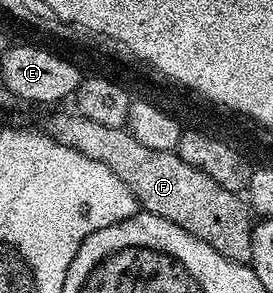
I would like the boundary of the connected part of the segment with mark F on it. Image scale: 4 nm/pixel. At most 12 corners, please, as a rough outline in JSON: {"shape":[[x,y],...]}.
{"shape":[[70,112],[47,134],[106,164],[144,211],[250,263],[255,220],[238,193]]}

